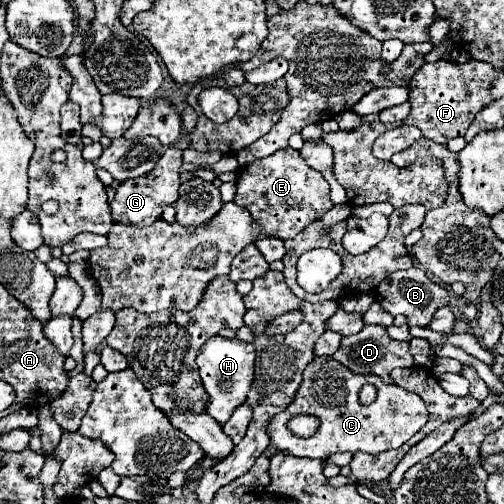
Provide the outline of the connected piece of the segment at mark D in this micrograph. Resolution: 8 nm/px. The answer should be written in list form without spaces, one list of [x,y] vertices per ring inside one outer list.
[[[365,325],[357,335],[343,337],[341,347],[335,351],[333,359],[337,359],[341,365],[345,365],[349,371],[361,375],[361,373],[371,373],[383,379],[383,383],[393,383],[389,373],[395,367],[413,367],[413,357],[409,353],[409,343],[407,341],[393,341],[389,339],[385,327],[381,325]]]

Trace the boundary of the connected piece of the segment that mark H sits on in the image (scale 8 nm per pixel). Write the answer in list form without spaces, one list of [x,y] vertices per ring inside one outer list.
[[[215,335],[207,339],[207,343],[199,349],[197,355],[197,367],[199,377],[203,383],[203,389],[207,393],[207,405],[205,411],[219,423],[225,425],[231,413],[245,403],[247,393],[253,383],[253,365],[255,365],[255,347],[251,343],[239,341],[239,339],[225,339],[221,335]]]

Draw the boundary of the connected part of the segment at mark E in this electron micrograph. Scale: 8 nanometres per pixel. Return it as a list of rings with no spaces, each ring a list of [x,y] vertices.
[[[291,147],[279,149],[279,153],[273,153],[271,157],[239,167],[237,193],[233,201],[247,209],[261,225],[261,235],[257,239],[277,237],[283,241],[293,239],[301,229],[305,229],[315,219],[321,219],[321,215],[333,207],[329,185],[323,175],[311,169],[301,153]]]

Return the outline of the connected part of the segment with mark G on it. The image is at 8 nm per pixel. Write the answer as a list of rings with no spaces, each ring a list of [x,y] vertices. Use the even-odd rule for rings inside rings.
[[[169,147],[165,151],[165,155],[173,155],[173,165],[169,161],[157,161],[155,169],[143,177],[135,177],[135,179],[127,179],[123,181],[117,191],[115,197],[111,201],[111,211],[113,211],[113,221],[123,223],[123,225],[139,225],[139,227],[147,227],[153,221],[157,221],[163,213],[165,205],[175,205],[177,197],[179,197],[179,175],[181,175],[181,165],[183,165],[183,157],[181,157],[181,149],[179,147]]]

